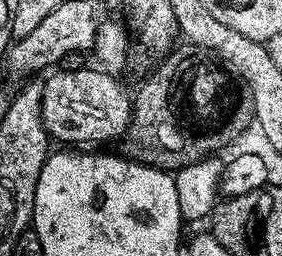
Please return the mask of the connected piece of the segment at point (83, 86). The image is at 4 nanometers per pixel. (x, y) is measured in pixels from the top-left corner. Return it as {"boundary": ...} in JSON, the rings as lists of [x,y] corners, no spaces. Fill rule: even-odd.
{"boundary":[[[87,66],[84,69],[64,73],[54,70],[42,84],[42,124],[46,128],[46,135],[51,141],[62,146],[98,146],[94,144],[110,144],[121,141],[126,134],[126,127],[130,125],[130,110],[132,96],[126,88],[117,80],[117,75],[97,67]]]}

